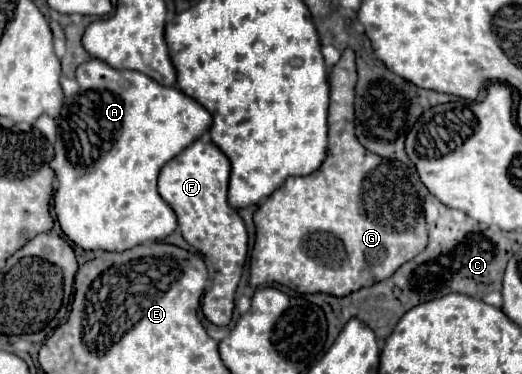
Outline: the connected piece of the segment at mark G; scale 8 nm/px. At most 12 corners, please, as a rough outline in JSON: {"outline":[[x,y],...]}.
{"outline":[[354,136],[254,212],[250,286],[348,296],[426,248],[418,174]]}

